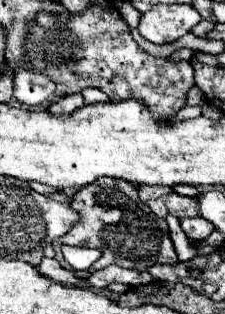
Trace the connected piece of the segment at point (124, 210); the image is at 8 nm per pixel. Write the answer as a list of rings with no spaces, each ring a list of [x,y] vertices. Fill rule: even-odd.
[[[99,178],[97,182],[79,188],[73,194],[71,208],[81,216],[75,226],[57,238],[53,242],[55,248],[55,260],[69,272],[73,272],[77,278],[89,278],[93,270],[103,270],[111,264],[117,264],[121,268],[137,268],[137,270],[147,270],[155,264],[175,264],[177,254],[173,250],[173,244],[169,242],[169,228],[165,218],[159,218],[151,212],[147,204],[139,200],[137,186],[123,182],[119,178]],[[71,244],[71,246],[87,246],[87,248],[97,248],[103,252],[99,262],[93,266],[93,270],[77,272],[73,270],[61,256],[61,246]]]

